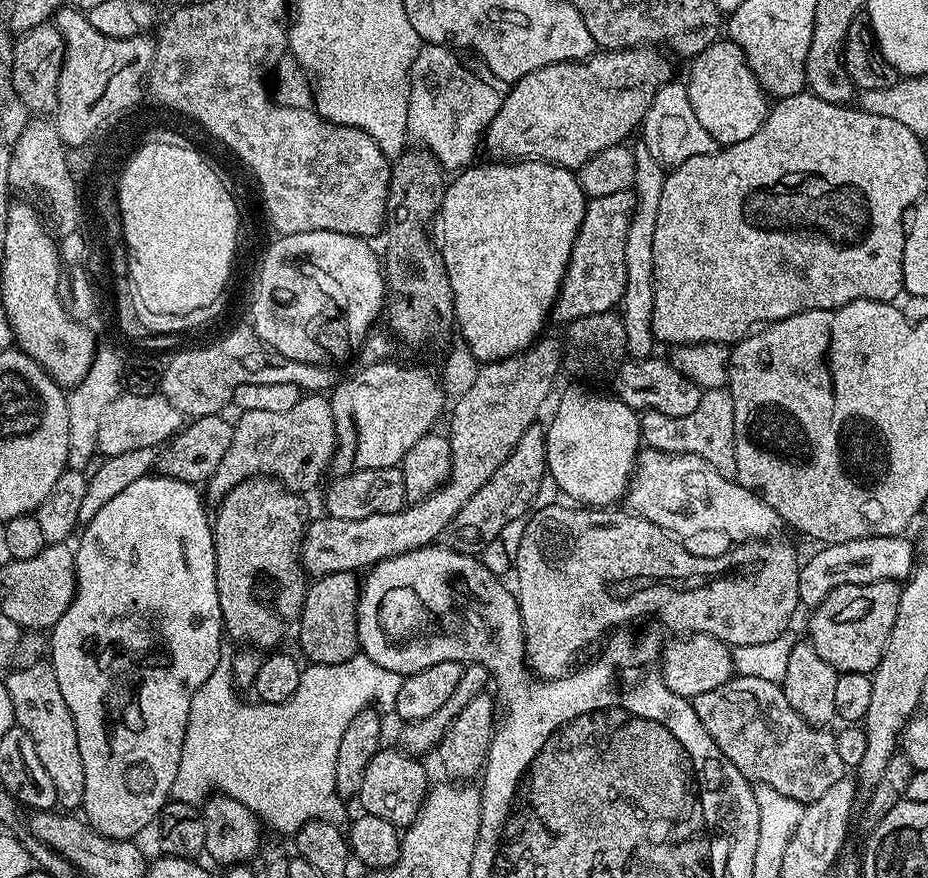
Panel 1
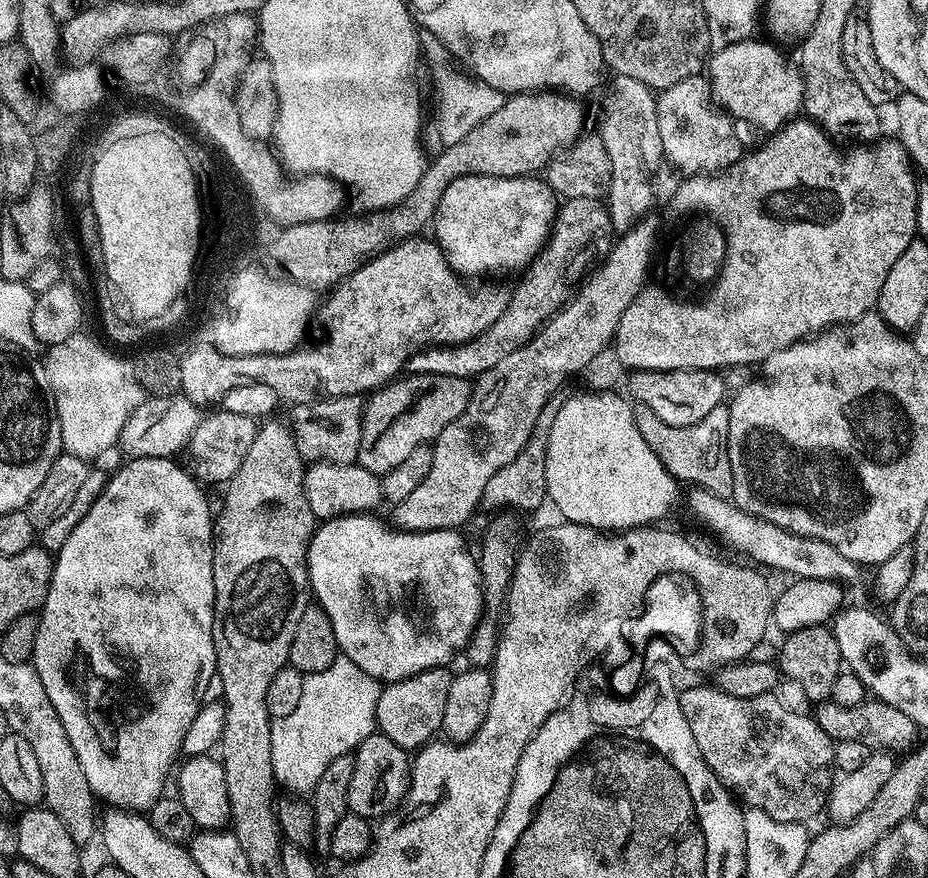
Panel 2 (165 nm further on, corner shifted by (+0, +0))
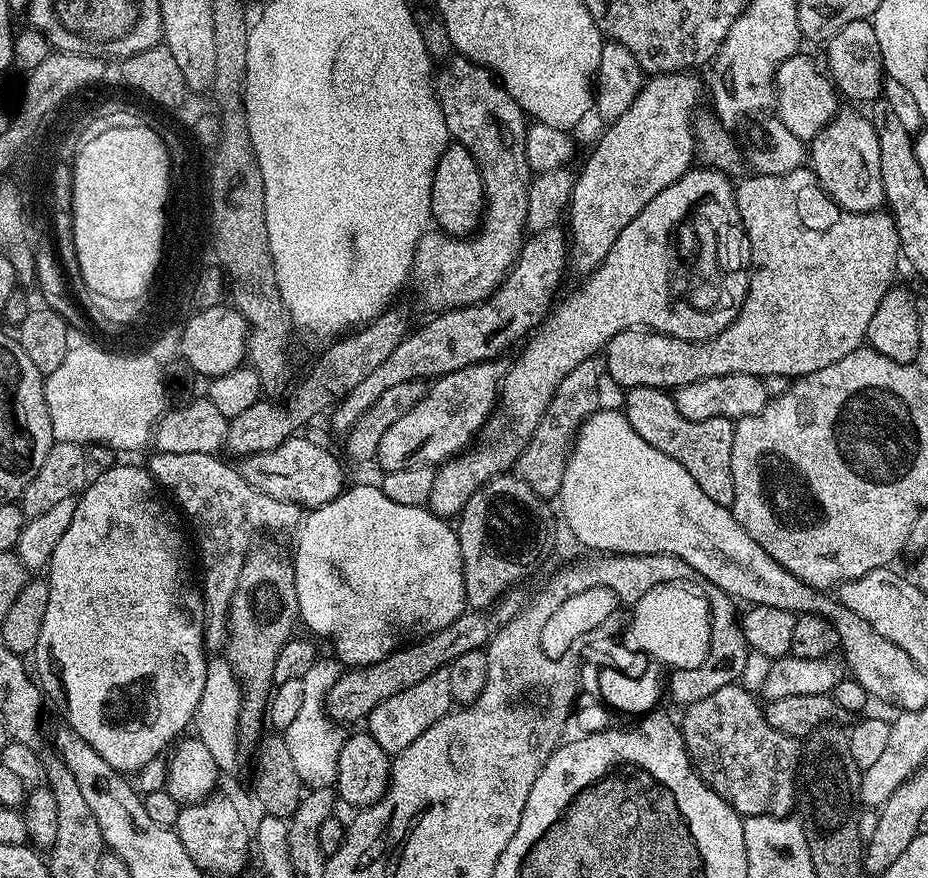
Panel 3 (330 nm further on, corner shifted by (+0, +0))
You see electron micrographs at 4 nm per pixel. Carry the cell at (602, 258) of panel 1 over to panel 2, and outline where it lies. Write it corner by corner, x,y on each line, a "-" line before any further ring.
570,198
569,200
564,200
559,205
556,219
552,221
552,230
548,234
548,239
544,241
544,247
532,259
532,263
527,265
526,271
523,273
523,275
525,274
524,280
514,284
510,306
506,306
506,310
502,310
502,318
498,318
498,322
494,322
494,326
490,326
490,330
478,334
472,340
467,340
461,344
433,346
425,348
424,351
418,354
414,354
408,359
407,371
413,376
434,374
435,376
449,376
450,378
462,378
463,380
472,380
475,377
486,374
486,370
490,370
490,366
498,366
498,362
502,362
502,358
506,358
509,354
514,354
514,350
526,346
526,342
530,342
530,338
540,331
543,324
551,316
555,316
568,303
570,299
570,288
568,292
568,268
589,267
588,269
591,269
597,262
603,261
608,251
612,249
613,243
612,223
608,217
607,207
600,200
595,200
594,198

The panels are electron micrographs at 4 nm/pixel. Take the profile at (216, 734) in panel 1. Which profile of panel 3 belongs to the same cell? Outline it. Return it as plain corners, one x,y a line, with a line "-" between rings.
317,658
314,666
306,670
303,678
302,710
298,710
298,718
294,718
294,722
290,722
290,726
282,734
286,742
286,750
290,750
290,759
294,761
294,766
298,769
301,785
309,789
332,788
335,785
338,774
338,754
346,739
345,729
332,724
324,711
325,695
330,690
330,686
338,682
342,671
339,659
331,659

